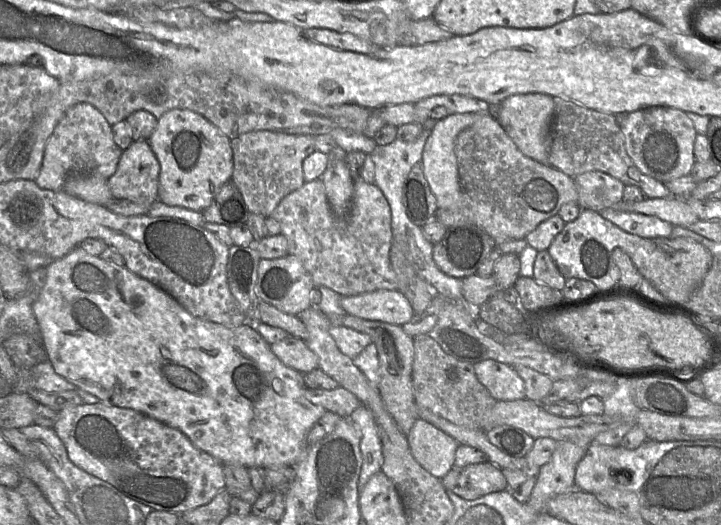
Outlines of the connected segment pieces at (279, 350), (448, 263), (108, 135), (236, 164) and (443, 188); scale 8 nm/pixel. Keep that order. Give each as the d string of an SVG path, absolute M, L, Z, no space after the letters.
M288 336L270 345L273 353L288 367L302 374L319 368L317 355L298 337Z
M475 225L447 228L442 239L434 244L433 260L445 274L464 279L476 274L482 262L496 247L496 241Z
M79 103L68 109L48 139L35 181L41 188L62 191L71 174L97 174L108 179L117 170L122 153L114 141L112 126L103 114L89 103Z
M267 130L252 131L230 140L233 153L231 181L239 189L250 213L268 217L289 193L299 189L304 179L303 161L315 150L314 138Z
M486 110L461 114L449 114L447 117L438 120L429 133L429 137L427 138L423 149L421 162L430 189L436 197L438 208L449 209L456 205L460 200L461 187L458 177L457 158L454 152L455 141L461 131L471 126L484 114L490 113Z

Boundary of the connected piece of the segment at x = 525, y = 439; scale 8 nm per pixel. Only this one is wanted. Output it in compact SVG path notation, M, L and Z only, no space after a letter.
M497 426L486 431L488 440L511 457L525 457L532 449L535 439L518 428Z

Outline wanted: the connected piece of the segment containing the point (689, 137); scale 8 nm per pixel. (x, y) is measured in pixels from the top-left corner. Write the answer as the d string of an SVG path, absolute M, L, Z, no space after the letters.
M648 107L628 113L621 122L625 148L635 166L644 174L667 182L690 174L696 160L696 130L687 114L672 107Z

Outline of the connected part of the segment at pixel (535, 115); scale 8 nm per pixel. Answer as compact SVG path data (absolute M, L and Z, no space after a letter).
M543 93L514 94L499 104L497 120L524 155L542 164L550 165L550 128L554 107L554 99L551 95Z

